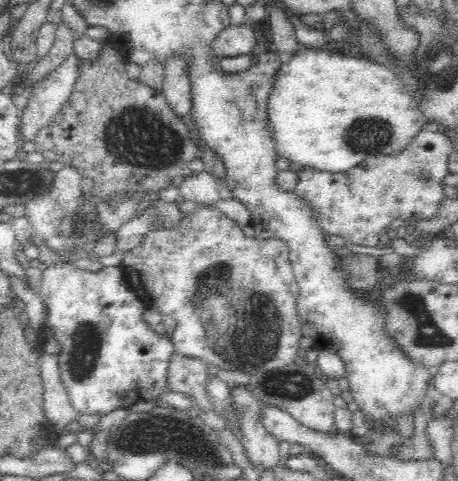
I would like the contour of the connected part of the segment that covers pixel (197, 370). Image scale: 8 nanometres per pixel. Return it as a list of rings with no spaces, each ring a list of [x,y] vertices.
[[[173,354],[169,362],[169,374],[167,381],[173,391],[185,391],[198,400],[197,407],[203,407],[205,411],[212,410],[208,394],[206,393],[206,378],[208,377],[208,364],[193,357]]]

